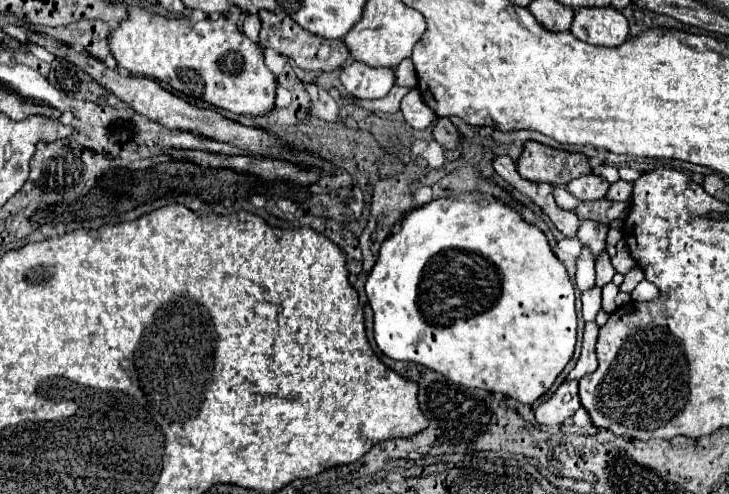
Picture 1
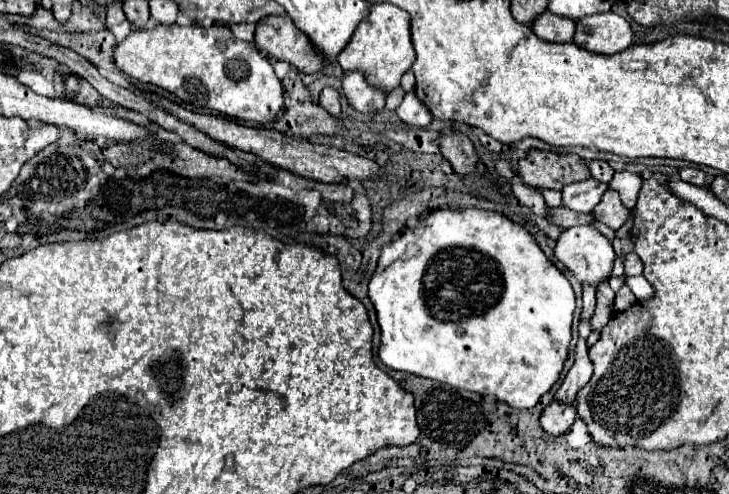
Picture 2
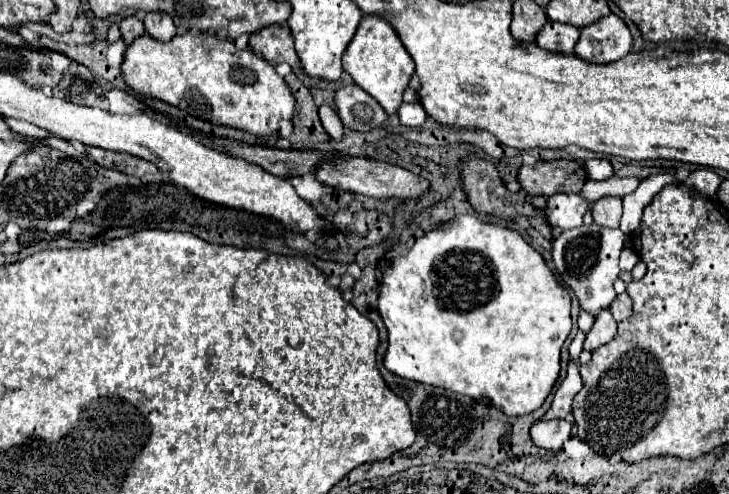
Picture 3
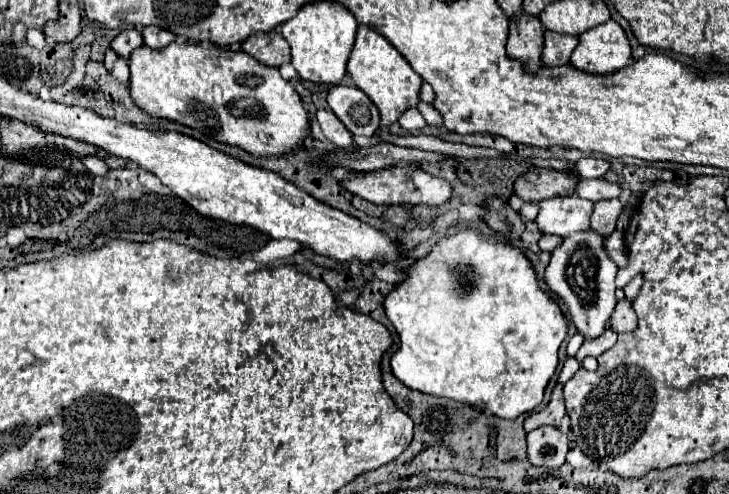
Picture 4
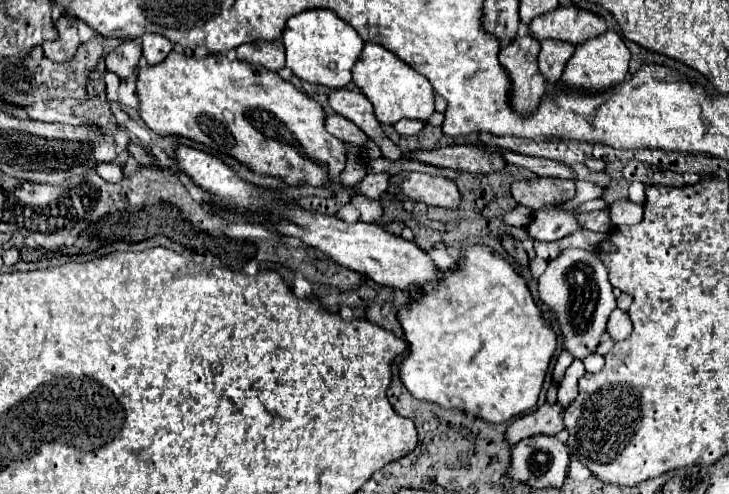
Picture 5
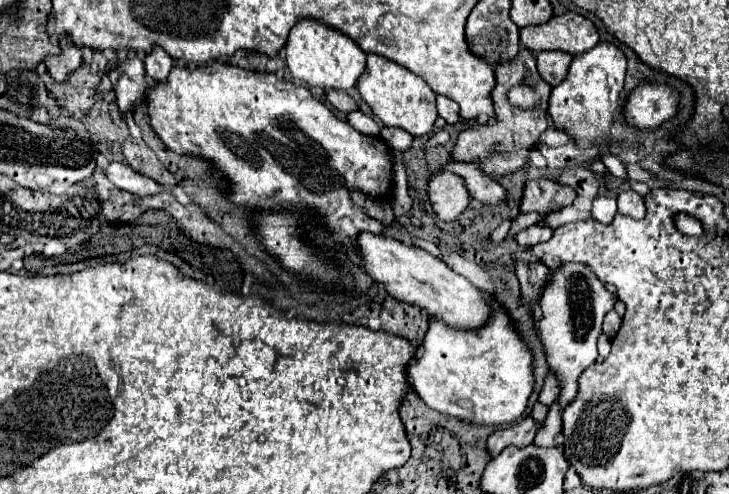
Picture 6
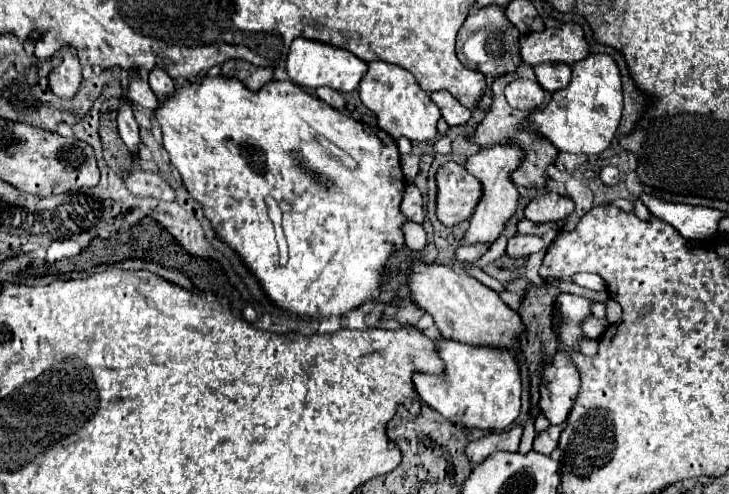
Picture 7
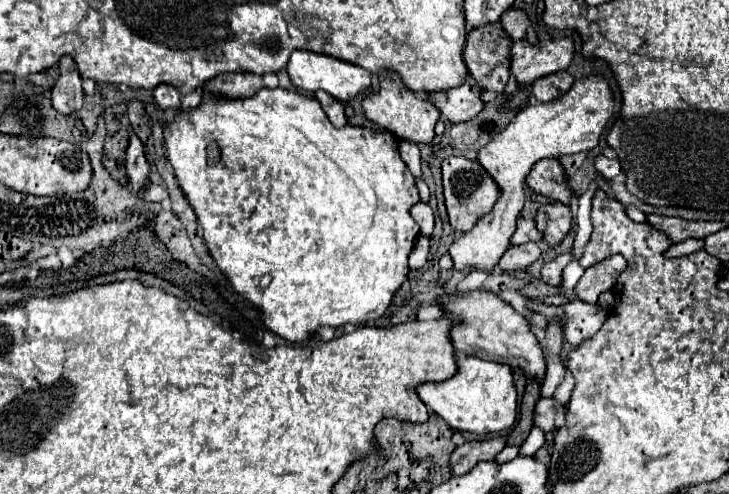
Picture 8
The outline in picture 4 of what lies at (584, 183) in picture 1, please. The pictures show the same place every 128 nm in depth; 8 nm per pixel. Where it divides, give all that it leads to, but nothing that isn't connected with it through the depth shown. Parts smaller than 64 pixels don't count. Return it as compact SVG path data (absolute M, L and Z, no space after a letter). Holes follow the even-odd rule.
M576 194L568 198L542 200L538 206L540 212L536 224L544 234L558 234L564 238L576 230L590 228L590 214L594 204L578 198Z

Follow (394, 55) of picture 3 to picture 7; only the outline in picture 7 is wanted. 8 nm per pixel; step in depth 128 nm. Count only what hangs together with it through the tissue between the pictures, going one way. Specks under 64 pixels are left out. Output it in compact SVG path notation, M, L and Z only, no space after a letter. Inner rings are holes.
M376 60L368 64L368 72L360 82L360 100L362 104L376 114L378 128L388 132L392 138L406 136L412 142L426 142L436 136L436 122L440 120L440 108L432 98L416 84L416 78L394 64Z

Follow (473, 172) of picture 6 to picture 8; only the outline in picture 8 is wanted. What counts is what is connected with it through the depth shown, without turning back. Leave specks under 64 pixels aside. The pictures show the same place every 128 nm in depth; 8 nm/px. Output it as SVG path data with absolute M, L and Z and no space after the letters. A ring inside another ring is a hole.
M592 74L588 78L580 78L572 84L572 88L548 102L548 104L528 104L522 108L510 124L478 152L480 166L496 180L500 188L500 200L492 208L488 216L482 216L468 234L456 238L450 246L450 256L458 270L466 266L476 266L478 270L490 272L500 256L506 252L510 244L510 236L514 234L516 220L524 206L524 178L542 158L560 158L564 154L590 152L598 146L600 136L614 114L614 94L608 80L602 74Z

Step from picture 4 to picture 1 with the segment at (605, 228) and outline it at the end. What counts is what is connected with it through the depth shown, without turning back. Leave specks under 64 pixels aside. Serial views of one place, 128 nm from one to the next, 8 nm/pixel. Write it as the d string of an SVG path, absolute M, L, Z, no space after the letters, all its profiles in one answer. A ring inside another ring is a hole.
M626 180L614 182L606 194L608 200L628 200L630 196L632 196L632 182L626 182Z

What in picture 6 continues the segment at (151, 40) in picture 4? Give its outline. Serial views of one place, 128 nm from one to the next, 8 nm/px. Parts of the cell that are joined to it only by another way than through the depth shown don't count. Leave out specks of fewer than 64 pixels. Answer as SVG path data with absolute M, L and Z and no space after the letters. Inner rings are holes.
M152 48L152 52L146 54L144 64L146 64L148 76L152 76L154 80L164 80L168 76L174 60L162 48Z

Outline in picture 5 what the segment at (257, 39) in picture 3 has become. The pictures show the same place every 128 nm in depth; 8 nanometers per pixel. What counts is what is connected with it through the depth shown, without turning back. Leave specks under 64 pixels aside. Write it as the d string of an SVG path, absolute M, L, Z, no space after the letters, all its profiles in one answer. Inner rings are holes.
M256 40L252 44L242 44L236 48L236 56L238 60L260 64L268 70L284 68L284 44L280 40Z

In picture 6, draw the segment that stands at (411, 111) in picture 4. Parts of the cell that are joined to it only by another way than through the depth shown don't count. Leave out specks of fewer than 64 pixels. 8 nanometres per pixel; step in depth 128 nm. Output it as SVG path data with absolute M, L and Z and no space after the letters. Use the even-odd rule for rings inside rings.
M384 128L382 132L380 132L380 136L386 140L386 142L390 142L390 146L394 146L394 148L398 148L398 150L406 150L410 144L412 144L412 134L410 132L404 132L402 128Z

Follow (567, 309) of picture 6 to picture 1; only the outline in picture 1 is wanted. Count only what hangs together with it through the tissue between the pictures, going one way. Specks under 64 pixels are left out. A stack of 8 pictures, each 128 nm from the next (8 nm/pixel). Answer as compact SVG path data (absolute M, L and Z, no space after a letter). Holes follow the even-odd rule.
M582 220L576 238L580 240L582 246L590 248L594 254L600 254L606 246L608 230L610 230L608 224L602 224L602 222L596 222L596 220Z

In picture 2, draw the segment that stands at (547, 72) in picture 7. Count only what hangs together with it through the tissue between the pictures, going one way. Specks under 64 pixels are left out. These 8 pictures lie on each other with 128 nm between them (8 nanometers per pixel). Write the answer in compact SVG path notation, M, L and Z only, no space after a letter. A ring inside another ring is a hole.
M548 10L536 16L536 20L532 22L534 34L548 42L570 42L574 36L574 28L576 28L574 20L568 20L566 16L560 18Z

